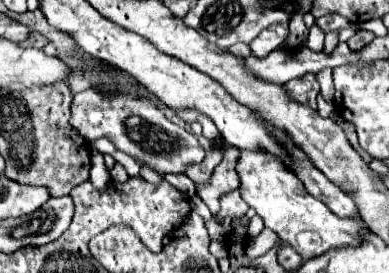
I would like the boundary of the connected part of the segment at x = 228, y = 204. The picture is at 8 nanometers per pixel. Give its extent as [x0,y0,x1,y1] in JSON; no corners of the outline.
[220,192,248,218]

